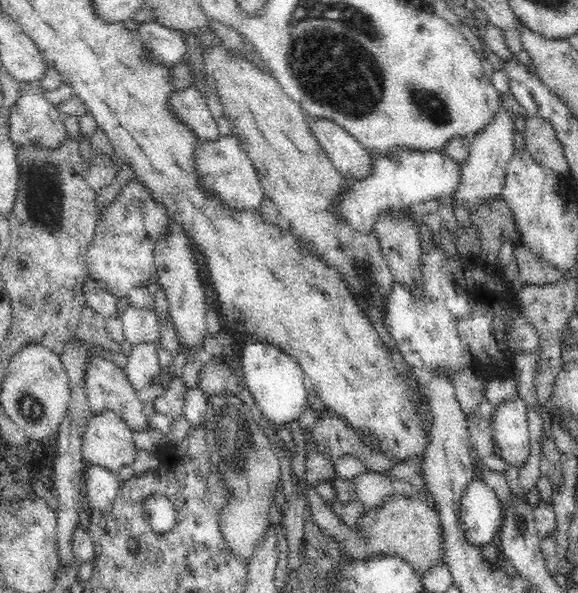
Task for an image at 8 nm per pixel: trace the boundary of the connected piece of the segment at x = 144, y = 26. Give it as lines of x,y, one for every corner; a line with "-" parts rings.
154,20
139,24
137,30
147,50
151,51
151,58
166,66
182,62
184,54
188,54
188,34
183,34
183,30
168,28

